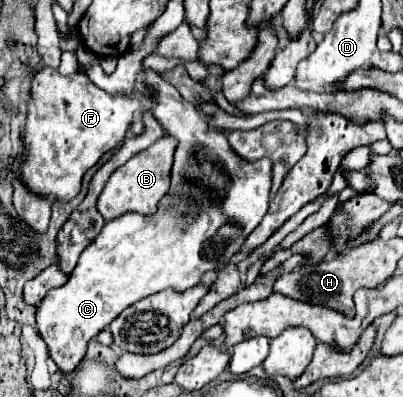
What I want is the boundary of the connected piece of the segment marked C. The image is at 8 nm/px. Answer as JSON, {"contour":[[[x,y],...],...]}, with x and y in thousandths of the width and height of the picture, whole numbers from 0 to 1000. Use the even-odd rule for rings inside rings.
{"contour":[[[350,179],[350,204],[365,219],[390,219],[380,290],[400,320],[409,320],[414,340],[439,350],[419,491],[400,501],[385,542],[310,537],[295,552],[261,562],[251,587],[201,637],[166,713],[122,733],[92,768],[87,804],[97,844],[117,864],[122,899],[161,945],[186,935],[211,899],[216,864],[310,773],[325,773],[390,733],[409,733],[414,723],[449,738],[489,718],[509,683],[553,673],[598,627],[613,592],[663,537],[672,406],[643,401],[613,411],[598,401],[573,380],[563,345],[529,325],[489,270],[459,254],[444,229],[409,209],[385,179]],[[479,401],[484,431],[474,416]],[[459,416],[469,456],[464,481],[449,486]]]}

